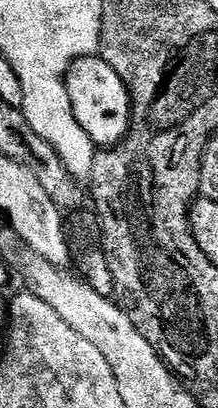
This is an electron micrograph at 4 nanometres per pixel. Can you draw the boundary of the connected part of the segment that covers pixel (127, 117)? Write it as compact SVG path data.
M101 56L78 59L68 70L67 88L72 112L96 147L110 148L123 141L131 127L131 98L121 76Z

